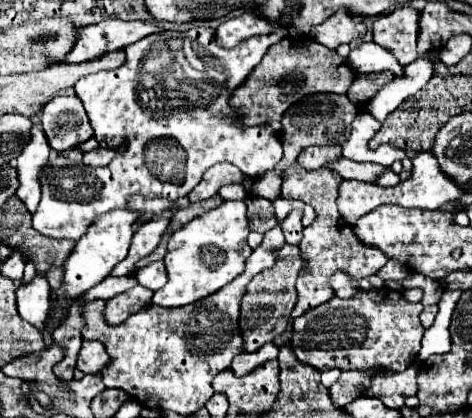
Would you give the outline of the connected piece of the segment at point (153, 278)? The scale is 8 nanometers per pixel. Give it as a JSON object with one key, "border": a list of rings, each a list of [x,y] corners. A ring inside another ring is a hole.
{"border":[[[157,260],[157,262],[151,262],[147,266],[143,266],[141,270],[137,270],[135,278],[139,280],[141,286],[149,288],[149,290],[159,290],[167,284],[167,270],[165,270],[165,264],[163,260]]]}

